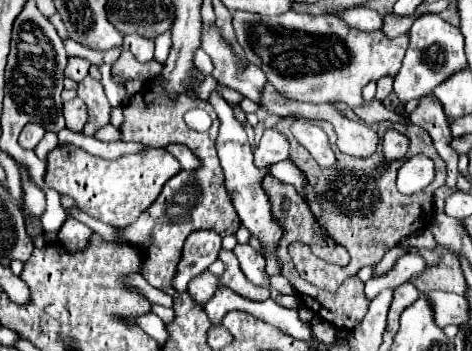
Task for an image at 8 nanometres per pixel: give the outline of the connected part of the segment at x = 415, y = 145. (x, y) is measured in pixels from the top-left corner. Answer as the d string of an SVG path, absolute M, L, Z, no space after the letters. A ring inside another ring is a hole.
M283 120L281 124L275 126L275 130L281 130L283 136L287 136L287 140L289 140L289 146L291 146L289 160L293 164L297 164L297 168L305 174L305 180L307 180L305 200L307 200L313 216L323 226L323 230L331 236L333 242L341 244L343 248L347 248L351 252L353 262L345 270L353 268L349 274L355 276L355 272L359 268L377 264L383 258L383 254L391 246L395 246L395 242L399 242L401 238L407 238L413 232L419 232L419 230L425 228L427 220L433 214L433 192L439 186L445 184L447 168L445 168L445 162L441 160L441 156L437 154L431 136L423 128L419 128L415 124L409 124L407 128L401 126L401 124L393 126L397 132L401 132L401 134L405 132L407 134L407 138L409 138L409 152L401 160L389 162L385 172L383 172L383 176L377 176L377 172L375 172L375 166L383 160L381 152L377 152L377 154L373 154L373 156L369 156L365 160L341 154L337 150L337 146L335 146L333 126L331 124L321 124L321 128L329 136L331 148L333 148L333 152L337 156L337 166L335 168L321 168L311 158L311 154L291 136L291 132L287 128L287 120ZM415 154L425 154L425 156L429 156L435 162L435 180L423 192L413 194L413 196L405 196L395 186L395 174L397 174L397 168L405 160L415 156Z

